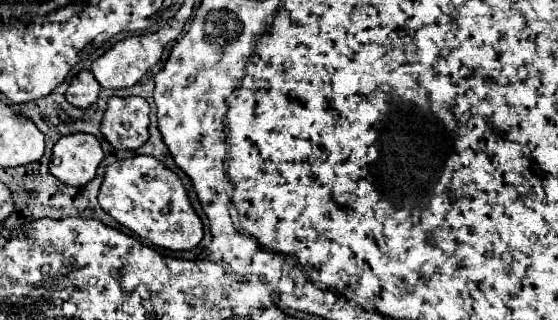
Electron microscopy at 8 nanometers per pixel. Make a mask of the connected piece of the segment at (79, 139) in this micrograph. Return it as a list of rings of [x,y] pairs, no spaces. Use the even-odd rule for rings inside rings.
[[[74,133],[58,139],[52,149],[50,173],[62,183],[82,187],[96,177],[96,169],[104,159],[100,141],[88,133]]]

